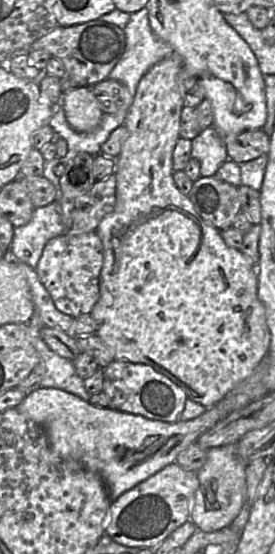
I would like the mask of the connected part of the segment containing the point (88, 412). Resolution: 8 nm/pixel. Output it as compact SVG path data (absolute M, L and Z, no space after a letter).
M41 387L28 394L16 408L42 428L53 452L97 474L103 480L110 500L114 501L175 462L178 454L201 434L250 402L247 395L227 394L192 420L167 423L119 410L95 407L66 391Z

